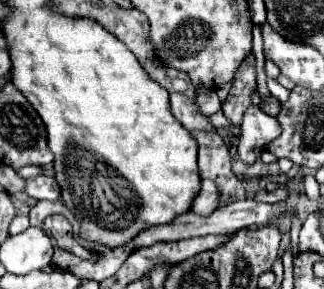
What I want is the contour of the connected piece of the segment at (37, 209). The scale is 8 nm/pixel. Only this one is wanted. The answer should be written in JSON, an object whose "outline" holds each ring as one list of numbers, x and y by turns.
{"outline":[[38,201,30,211,30,225,42,227,42,223,48,215,58,213,58,207,64,207,64,205,60,201]]}

